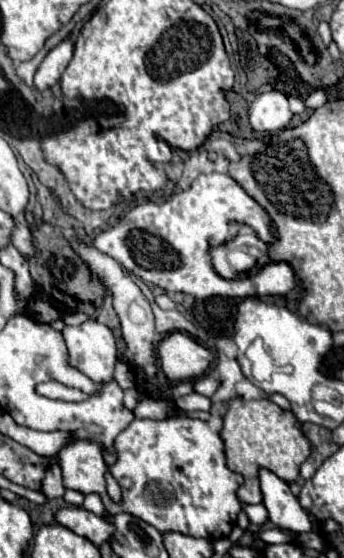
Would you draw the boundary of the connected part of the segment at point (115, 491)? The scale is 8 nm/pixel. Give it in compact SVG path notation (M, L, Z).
M108 472L105 473L105 479L107 483L107 492L111 499L116 503L120 503L121 501L121 488L119 487L117 481L113 478L113 476Z

